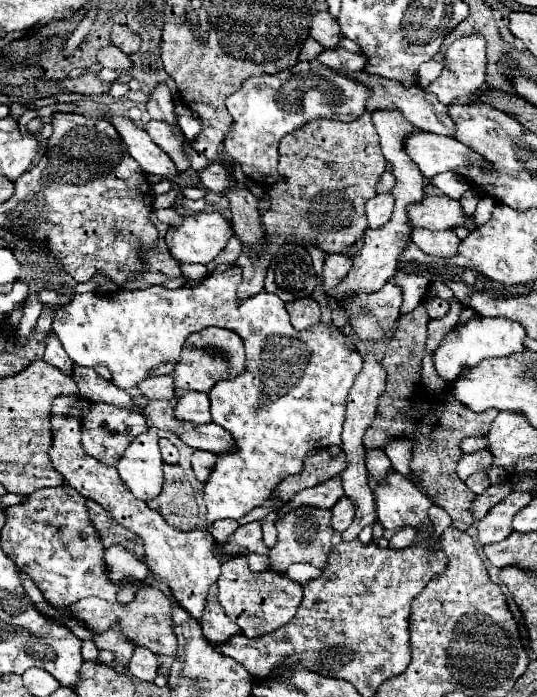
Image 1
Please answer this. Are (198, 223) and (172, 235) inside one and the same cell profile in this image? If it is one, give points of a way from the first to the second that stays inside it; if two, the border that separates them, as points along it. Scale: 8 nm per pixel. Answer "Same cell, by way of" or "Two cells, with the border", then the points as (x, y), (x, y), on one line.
Same cell, by way of (187, 228)

